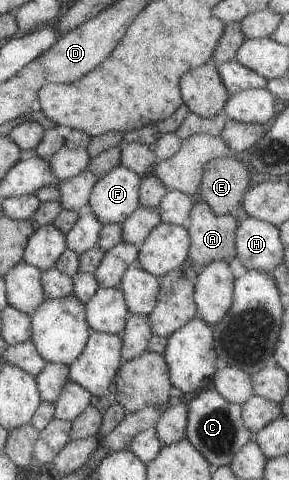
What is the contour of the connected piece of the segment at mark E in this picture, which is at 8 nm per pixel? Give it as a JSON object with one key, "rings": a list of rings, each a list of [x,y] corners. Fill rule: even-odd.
{"rings":[[[232,155],[214,158],[202,166],[196,197],[204,201],[216,215],[230,214],[241,204],[252,176]]]}

